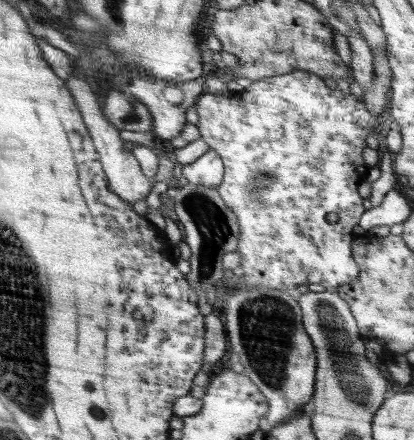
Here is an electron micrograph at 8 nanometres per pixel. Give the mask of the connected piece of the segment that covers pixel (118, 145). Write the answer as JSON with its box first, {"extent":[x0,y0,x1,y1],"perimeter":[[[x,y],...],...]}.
{"extent":[65,72,152,204],"perimeter":[[[81,72],[71,75],[65,82],[66,88],[70,91],[75,100],[89,131],[90,137],[94,142],[95,148],[99,153],[99,162],[101,162],[103,172],[107,177],[107,184],[111,191],[119,195],[121,199],[134,204],[138,200],[145,200],[152,188],[149,182],[150,178],[142,174],[140,164],[132,153],[132,148],[140,144],[129,145],[119,137],[120,130],[109,123],[107,117],[101,111],[101,103],[97,101],[93,88],[85,81],[85,75]]]}

